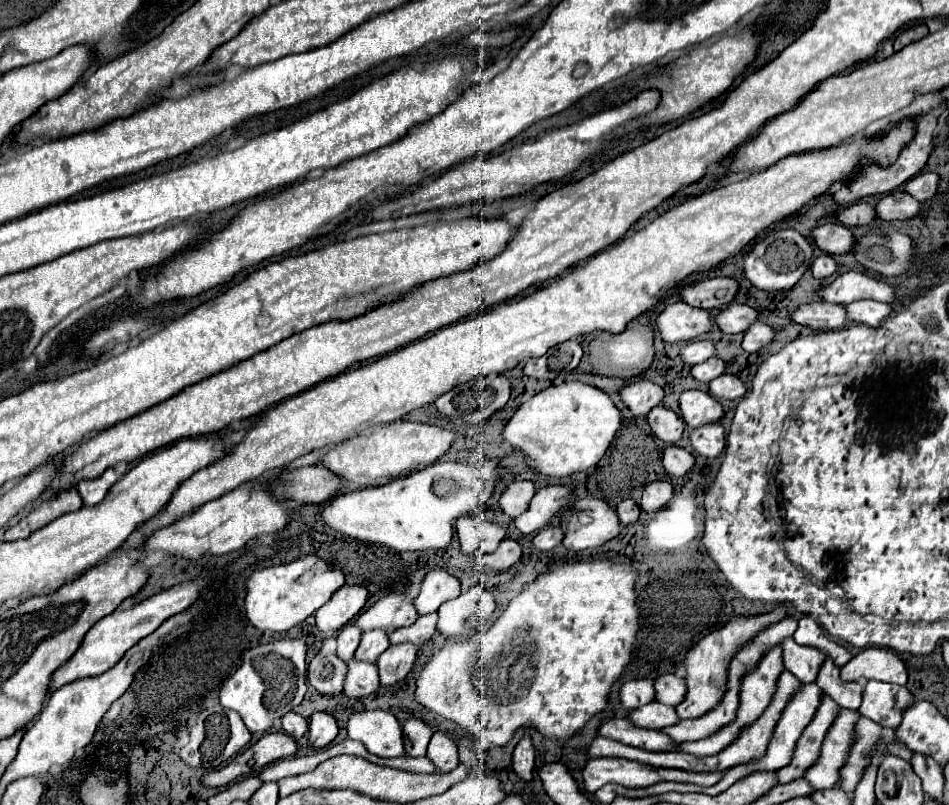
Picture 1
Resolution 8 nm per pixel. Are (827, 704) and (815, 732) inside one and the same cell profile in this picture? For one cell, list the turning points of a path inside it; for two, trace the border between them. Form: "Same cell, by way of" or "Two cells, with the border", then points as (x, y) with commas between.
Same cell, by way of (820, 719)

